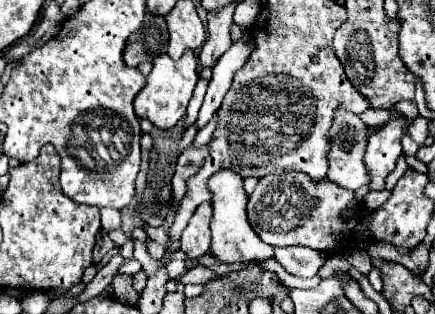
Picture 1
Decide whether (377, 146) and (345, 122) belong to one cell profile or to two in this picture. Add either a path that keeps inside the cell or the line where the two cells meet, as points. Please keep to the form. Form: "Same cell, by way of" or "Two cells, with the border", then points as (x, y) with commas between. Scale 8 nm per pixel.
Two cells, with the border (367, 185), (369, 177), (368, 172), (365, 170), (363, 158), (365, 153), (365, 146), (367, 145), (369, 135)

